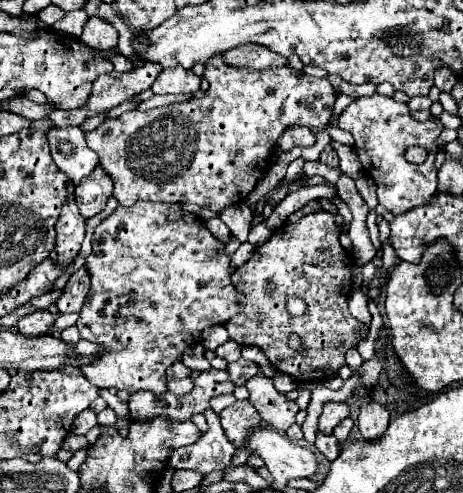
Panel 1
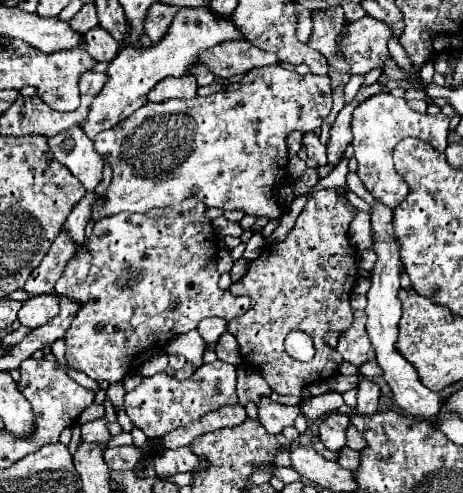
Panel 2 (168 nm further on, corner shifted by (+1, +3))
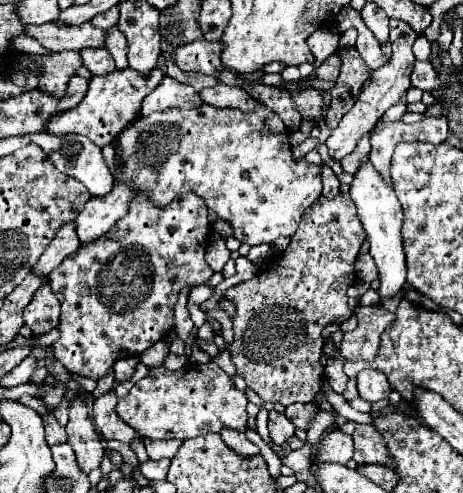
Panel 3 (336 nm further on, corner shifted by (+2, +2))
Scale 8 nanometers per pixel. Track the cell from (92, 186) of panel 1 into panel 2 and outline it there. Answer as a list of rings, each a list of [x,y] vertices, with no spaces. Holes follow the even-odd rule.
[[[87,192],[81,202],[73,208],[73,212],[69,214],[67,222],[65,222],[65,228],[67,232],[71,232],[71,238],[75,240],[75,244],[83,244],[83,234],[85,234],[85,224],[89,222],[91,218],[91,208],[95,204],[95,198],[97,194],[95,192]]]

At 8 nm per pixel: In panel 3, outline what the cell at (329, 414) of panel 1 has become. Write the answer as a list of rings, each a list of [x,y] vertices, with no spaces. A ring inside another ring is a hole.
[[[330,431],[322,437],[318,445],[318,455],[314,459],[314,467],[320,463],[340,463],[346,465],[354,455],[352,437],[344,435],[342,431]]]

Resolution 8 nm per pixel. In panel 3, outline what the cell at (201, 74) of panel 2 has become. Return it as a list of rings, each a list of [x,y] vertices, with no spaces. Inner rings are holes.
[[[218,83],[218,89],[208,89],[206,93],[200,95],[204,103],[218,107],[218,109],[240,109],[240,111],[252,111],[258,107],[258,101],[250,97],[244,89],[240,87],[228,87],[224,83]]]

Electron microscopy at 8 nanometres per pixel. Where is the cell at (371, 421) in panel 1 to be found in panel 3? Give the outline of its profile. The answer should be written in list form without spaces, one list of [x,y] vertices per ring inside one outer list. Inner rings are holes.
[[[362,369],[358,375],[358,391],[360,391],[360,397],[370,401],[370,403],[376,403],[380,399],[388,399],[390,395],[390,385],[388,385],[388,379],[384,377],[382,371],[378,369]]]

